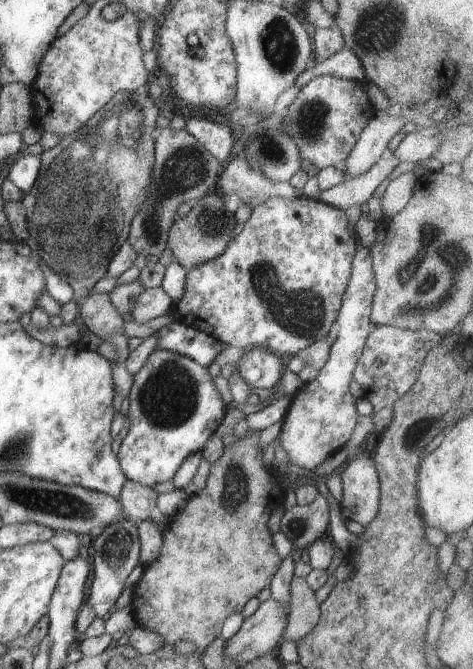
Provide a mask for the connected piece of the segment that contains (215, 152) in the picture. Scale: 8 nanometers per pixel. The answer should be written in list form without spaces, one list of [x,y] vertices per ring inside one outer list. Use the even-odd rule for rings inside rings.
[[[198,113],[198,116],[186,120],[185,129],[221,163],[225,164],[230,158],[232,146],[234,146],[232,126],[212,121]]]

